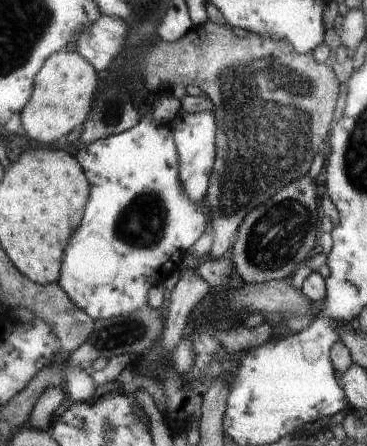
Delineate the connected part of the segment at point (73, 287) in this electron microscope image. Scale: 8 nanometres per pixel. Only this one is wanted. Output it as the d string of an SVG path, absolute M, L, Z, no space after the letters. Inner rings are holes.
M151 111L143 116L139 125L126 132L108 137L107 139L97 140L95 144L89 144L85 148L81 148L77 152L78 162L86 172L86 176L90 180L91 195L90 203L87 204L85 216L79 229L74 233L71 238L70 244L67 244L65 255L63 256L61 277L59 278L59 286L65 290L65 293L73 303L91 316L95 321L97 320L111 320L114 318L127 318L131 314L141 312L143 308L151 306L150 294L151 288L164 282L175 270L180 270L183 266L187 254L187 250L209 231L209 213L204 206L197 206L195 202L191 202L187 198L185 190L183 190L182 181L179 180L179 154L174 140L173 124L159 126L155 124Z

